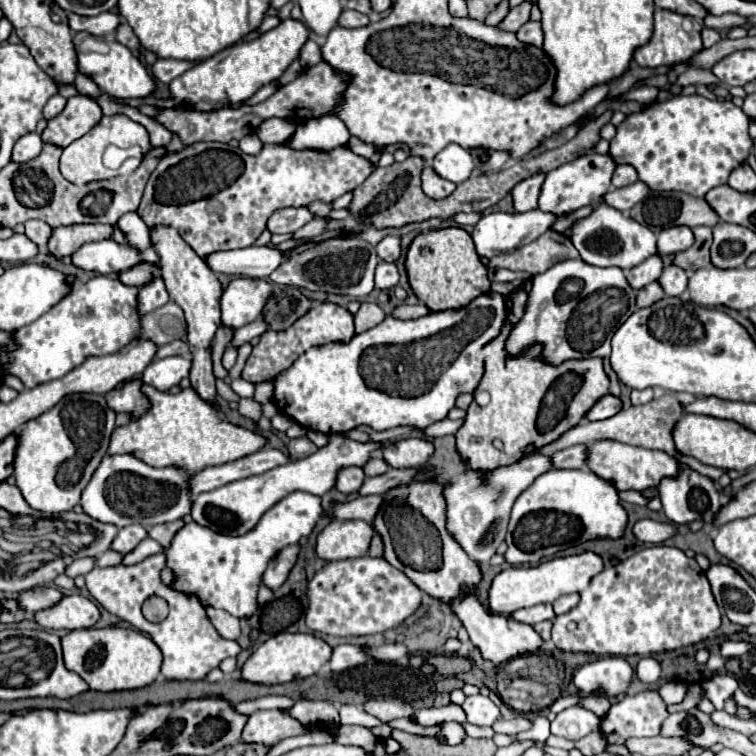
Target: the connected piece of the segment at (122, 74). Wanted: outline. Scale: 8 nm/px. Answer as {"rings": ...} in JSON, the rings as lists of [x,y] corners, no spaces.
{"rings":[[[111,40],[109,54],[97,54],[97,52],[79,52],[79,70],[91,76],[99,88],[113,98],[147,98],[155,92],[155,80],[149,74],[149,70],[125,48],[123,44]]]}

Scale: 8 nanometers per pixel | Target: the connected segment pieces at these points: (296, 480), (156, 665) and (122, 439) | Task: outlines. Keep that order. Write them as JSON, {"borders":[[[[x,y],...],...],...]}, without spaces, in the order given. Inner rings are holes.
{"borders":[[[[333,434],[333,436],[329,436],[327,446],[319,448],[315,454],[311,454],[307,458],[289,462],[285,466],[273,468],[273,470],[259,474],[259,476],[249,476],[245,480],[229,482],[221,488],[215,488],[213,492],[205,492],[205,494],[197,496],[193,502],[191,518],[197,524],[207,526],[211,530],[219,530],[219,532],[229,534],[229,536],[243,536],[243,534],[251,532],[257,526],[257,522],[261,520],[261,516],[271,506],[275,506],[281,498],[285,498],[287,494],[291,494],[295,490],[305,490],[305,492],[311,492],[315,496],[323,496],[329,488],[335,486],[335,476],[337,476],[339,468],[363,466],[375,450],[379,450],[377,442],[361,444],[361,442],[353,442],[353,440],[345,438],[345,434]],[[305,464],[309,464],[309,468]],[[229,512],[235,514],[235,520],[229,520]]],[[[85,628],[71,630],[61,638],[63,660],[67,670],[79,674],[91,690],[113,692],[113,690],[135,690],[149,686],[157,680],[161,668],[161,650],[143,632],[135,628]]],[[[143,386],[143,394],[149,398],[149,410],[141,418],[113,430],[107,454],[133,454],[149,466],[179,466],[189,472],[201,472],[209,466],[219,466],[253,454],[267,444],[263,436],[225,422],[221,410],[213,410],[205,404],[193,388],[167,394]]]]}

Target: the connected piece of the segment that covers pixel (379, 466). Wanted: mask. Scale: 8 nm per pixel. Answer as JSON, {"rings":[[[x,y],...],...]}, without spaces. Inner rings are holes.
{"rings":[[[375,454],[375,456],[363,466],[363,472],[365,472],[365,476],[379,476],[381,472],[385,472],[385,468],[387,468],[387,464],[385,464],[383,456],[381,456],[381,454]]]}

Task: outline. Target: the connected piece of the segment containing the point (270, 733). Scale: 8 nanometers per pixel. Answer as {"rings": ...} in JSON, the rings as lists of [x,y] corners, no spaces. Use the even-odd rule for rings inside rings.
{"rings":[[[257,710],[249,716],[243,730],[243,740],[273,746],[287,736],[301,734],[301,730],[303,726],[281,710]]]}

